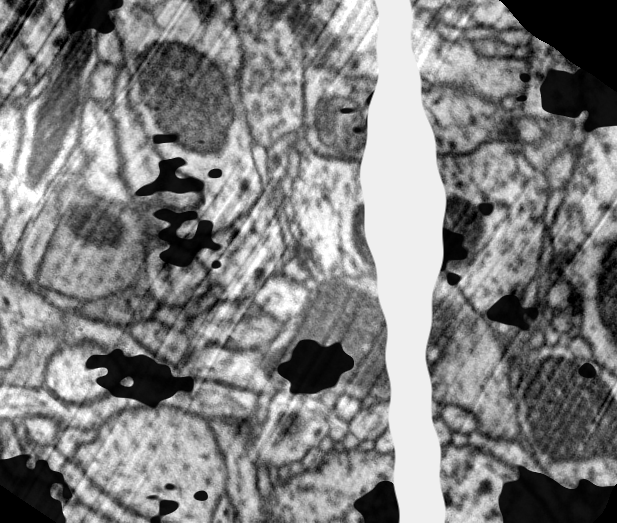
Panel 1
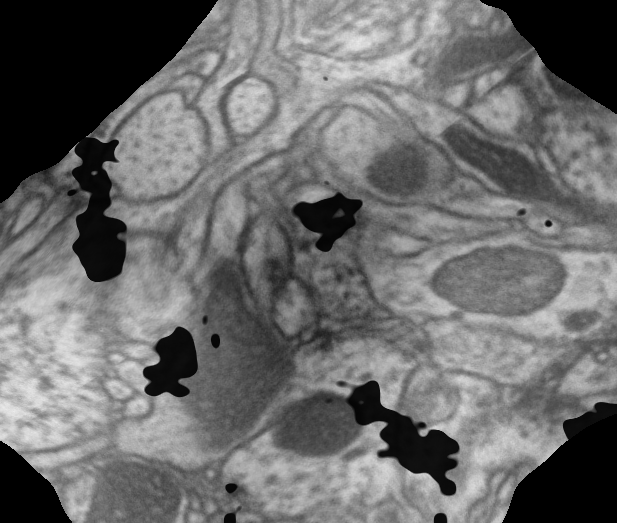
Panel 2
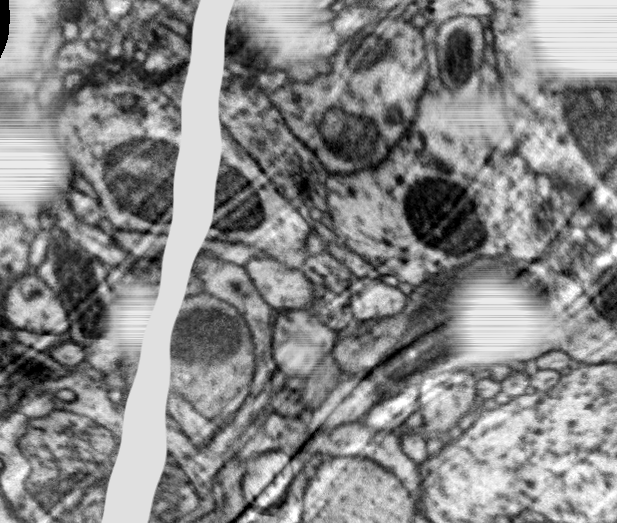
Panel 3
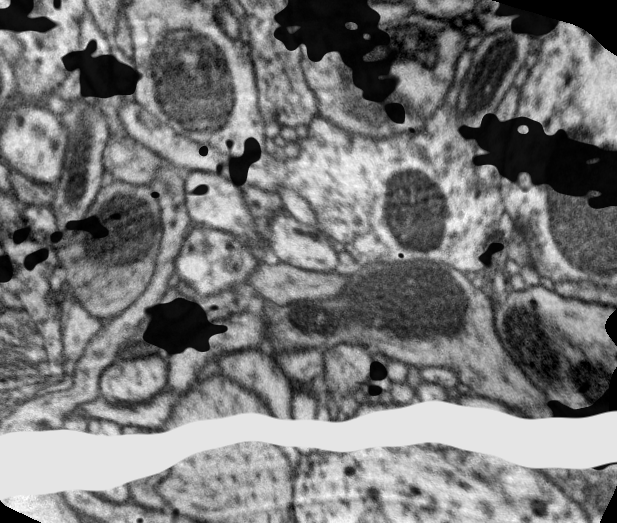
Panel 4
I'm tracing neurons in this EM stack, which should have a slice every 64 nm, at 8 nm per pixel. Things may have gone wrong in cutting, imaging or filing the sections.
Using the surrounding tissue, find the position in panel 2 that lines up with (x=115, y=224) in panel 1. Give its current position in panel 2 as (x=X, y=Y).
(x=391, y=187)

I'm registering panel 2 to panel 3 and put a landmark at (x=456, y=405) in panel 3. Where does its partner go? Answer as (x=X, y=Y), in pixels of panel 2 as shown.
(x=141, y=321)

